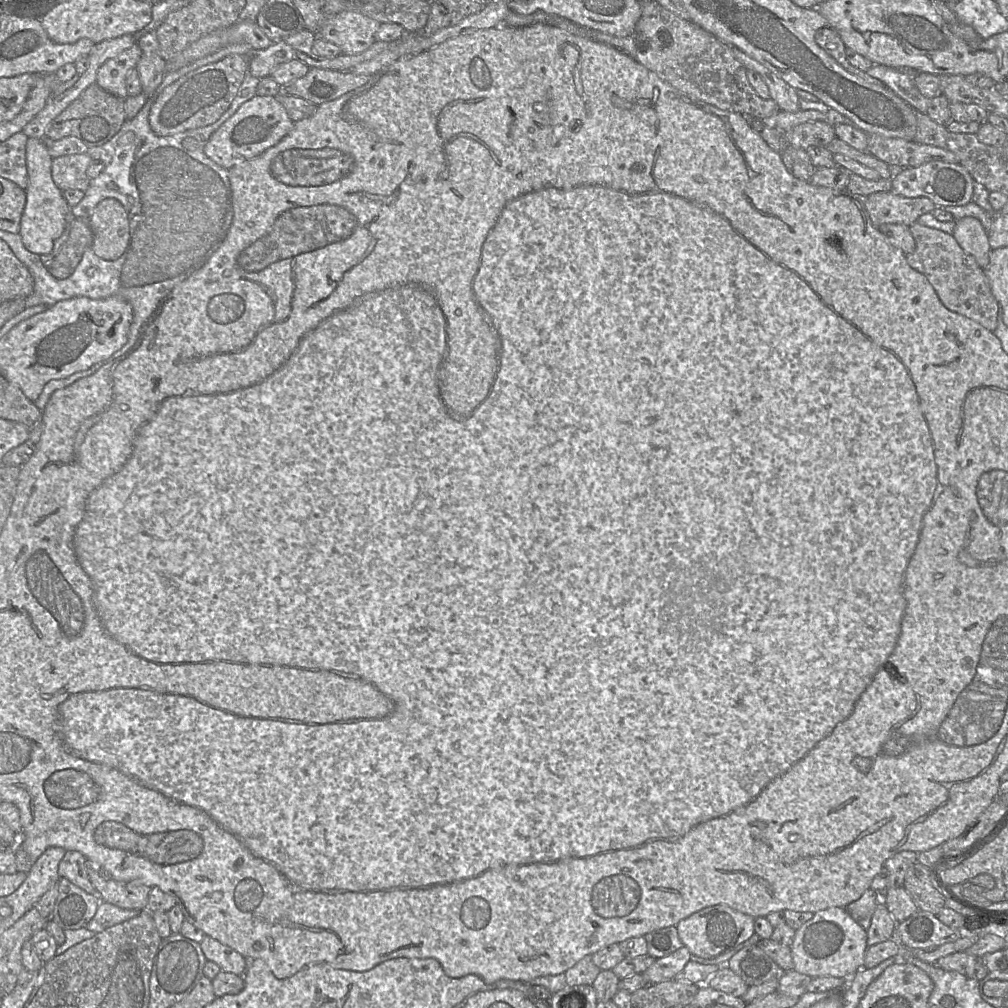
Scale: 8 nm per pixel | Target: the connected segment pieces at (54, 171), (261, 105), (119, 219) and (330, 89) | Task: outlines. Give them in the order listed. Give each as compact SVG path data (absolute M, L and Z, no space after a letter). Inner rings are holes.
M85 154L62 156L52 160L51 174L55 185L61 190L80 190L85 192L90 179L87 168L92 159Z
M255 95L243 103L209 138L204 147L205 155L224 169L237 161L253 159L276 145L292 129L294 122L277 97Z
M107 198L99 202L88 224L93 233L91 250L95 255L107 261L123 255L130 242L130 220L118 200Z
M310 68L308 73L282 86L282 94L303 98L316 106L333 101L367 84L369 75Z

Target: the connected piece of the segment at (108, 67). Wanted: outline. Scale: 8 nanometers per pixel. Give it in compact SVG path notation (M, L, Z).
M135 43L118 56L108 59L98 69L95 83L114 96L125 99L128 96L126 76L131 69L136 68L141 53L140 47Z

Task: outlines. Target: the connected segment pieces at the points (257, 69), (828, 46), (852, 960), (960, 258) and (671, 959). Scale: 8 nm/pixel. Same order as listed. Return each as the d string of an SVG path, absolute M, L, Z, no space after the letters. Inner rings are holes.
M284 41L272 43L268 48L254 52L249 60L249 73L261 79L270 76L277 66L295 58L295 50Z
M826 26L819 29L815 34L815 41L826 53L834 58L844 69L864 81L886 87L880 80L869 76L866 72L851 65L846 57L846 46L841 37L833 28Z
M827 908L814 913L809 921L796 930L791 945L793 970L812 978L832 976L850 979L864 968L867 948L867 930L845 908Z
M917 221L909 226L909 230L915 241L915 250L913 253L906 255L908 265L927 278L947 309L964 315L993 332L998 325L1000 306L991 293L984 270L978 266L974 257L966 253L951 234L920 225Z
M682 946L673 953L656 959L642 975L647 984L677 979L677 975L681 973L690 960L690 951L685 946Z

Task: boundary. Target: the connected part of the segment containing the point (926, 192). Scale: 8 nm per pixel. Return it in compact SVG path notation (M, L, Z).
M931 161L918 167L903 168L892 179L891 192L906 198L925 197L936 207L963 206L972 201L974 180L959 163Z

